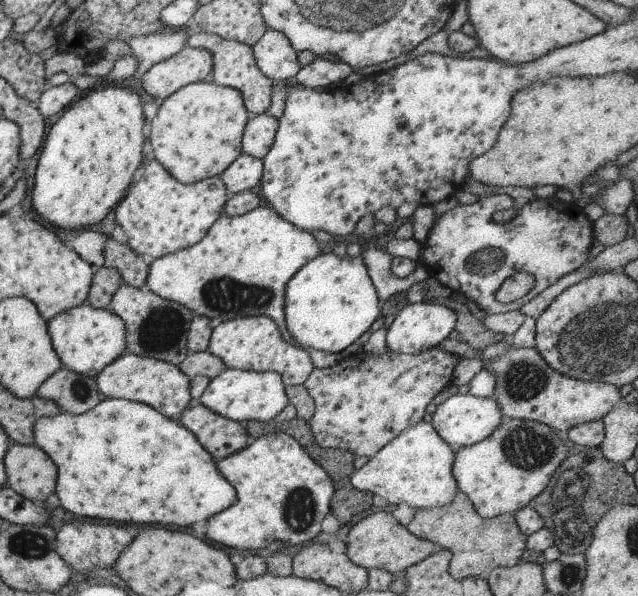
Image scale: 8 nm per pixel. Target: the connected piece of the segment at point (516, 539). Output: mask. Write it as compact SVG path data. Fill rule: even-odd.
M462 494L455 496L449 505L438 508L426 508L416 510L414 517L406 528L422 540L430 541L437 548L448 549L451 552L449 573L454 580L466 577L485 577L493 568L514 566L522 552L524 552L527 536L518 528L513 514L498 515L491 519L482 519L474 510L470 500Z

